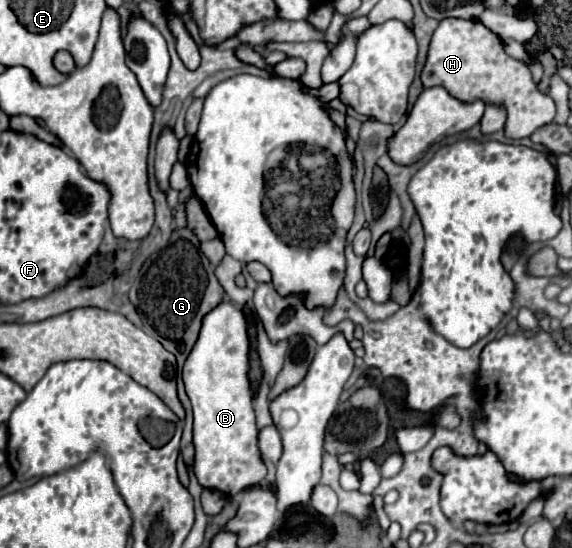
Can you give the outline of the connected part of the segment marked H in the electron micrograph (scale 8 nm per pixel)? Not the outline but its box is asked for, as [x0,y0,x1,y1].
[421,18,555,140]

